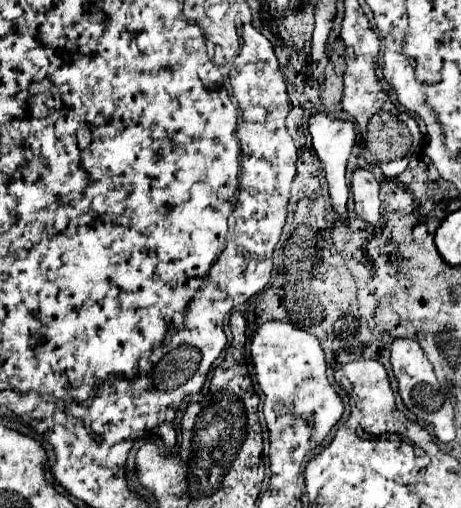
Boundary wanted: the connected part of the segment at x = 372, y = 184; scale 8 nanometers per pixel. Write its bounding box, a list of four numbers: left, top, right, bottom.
[351,168,381,224]

